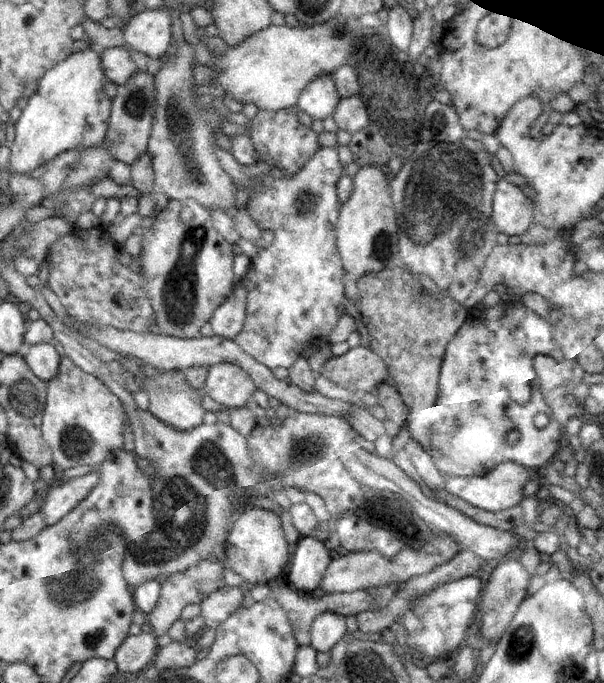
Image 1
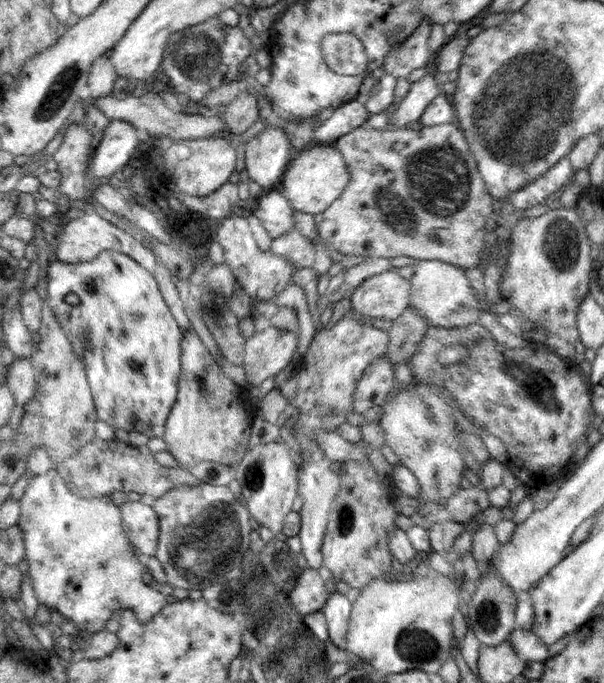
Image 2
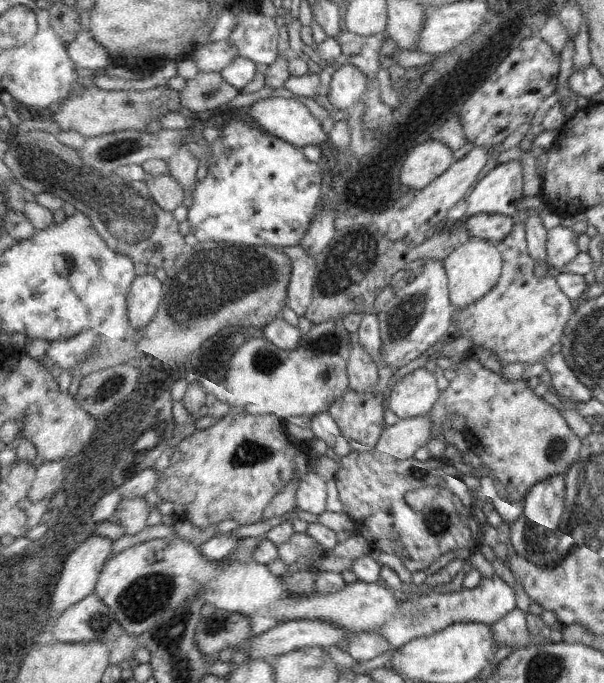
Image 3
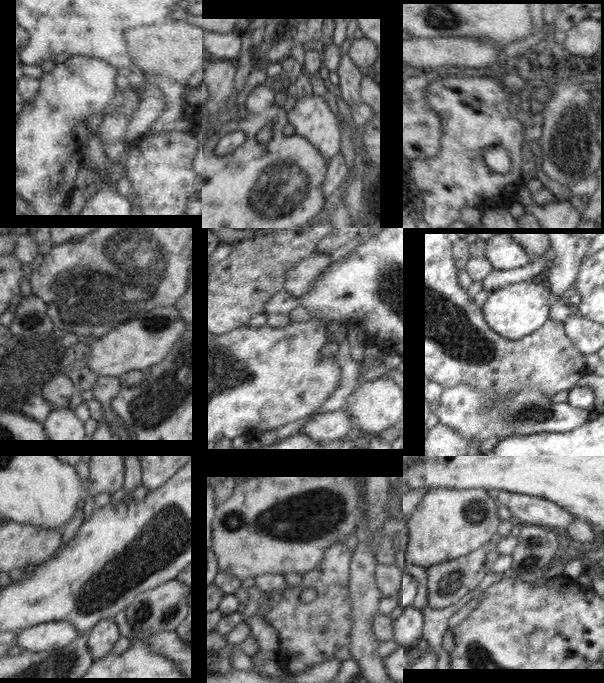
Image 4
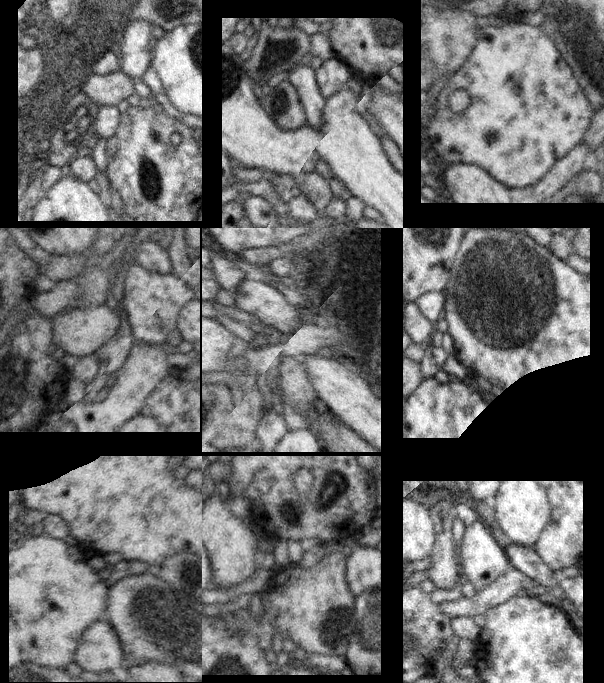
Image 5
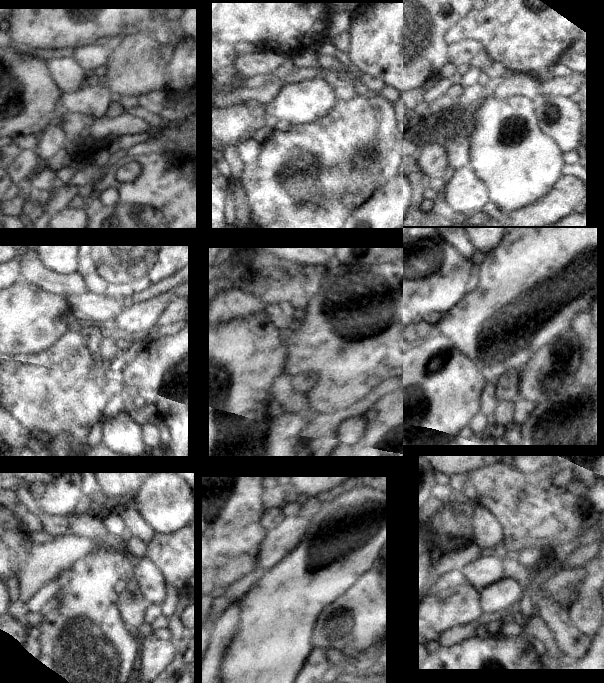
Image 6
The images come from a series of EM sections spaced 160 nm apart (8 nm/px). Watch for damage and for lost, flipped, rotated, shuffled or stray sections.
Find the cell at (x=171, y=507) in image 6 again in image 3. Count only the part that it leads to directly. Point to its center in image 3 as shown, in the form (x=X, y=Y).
(x=474, y=268)

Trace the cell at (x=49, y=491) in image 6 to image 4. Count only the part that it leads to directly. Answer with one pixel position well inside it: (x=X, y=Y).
(x=560, y=219)

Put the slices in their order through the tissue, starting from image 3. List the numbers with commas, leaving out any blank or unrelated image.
3, 5, 2, 1, 4, 6

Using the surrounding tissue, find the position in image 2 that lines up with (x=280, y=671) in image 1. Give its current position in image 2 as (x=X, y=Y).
(x=291, y=52)

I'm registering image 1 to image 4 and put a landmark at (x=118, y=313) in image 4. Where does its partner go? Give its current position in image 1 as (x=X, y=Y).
(x=410, y=210)

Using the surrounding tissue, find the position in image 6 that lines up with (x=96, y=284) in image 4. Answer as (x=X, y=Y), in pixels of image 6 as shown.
(x=353, y=154)

